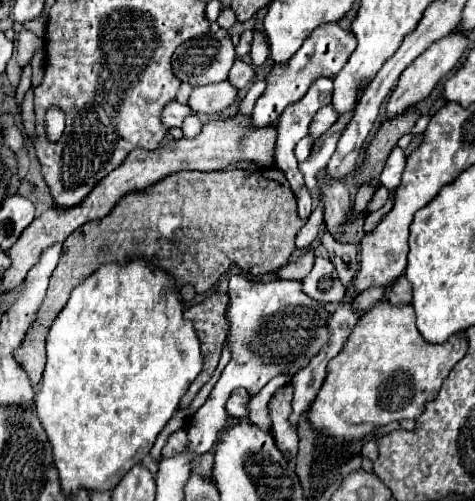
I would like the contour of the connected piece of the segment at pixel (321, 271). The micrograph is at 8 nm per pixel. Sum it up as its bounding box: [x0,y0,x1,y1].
[302,258,346,304]

